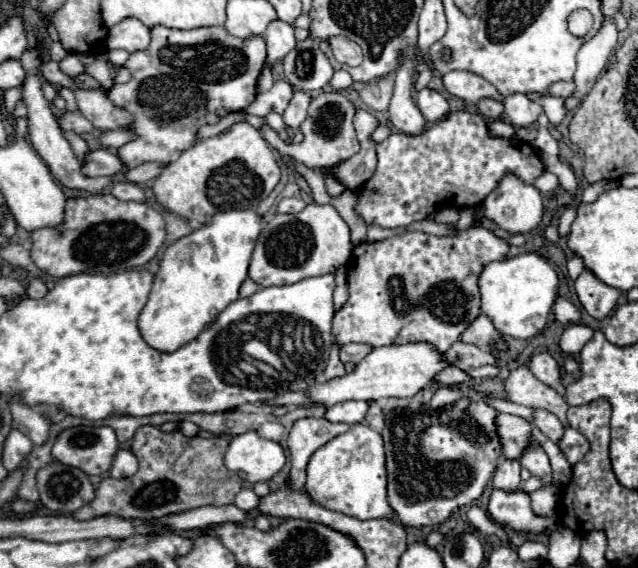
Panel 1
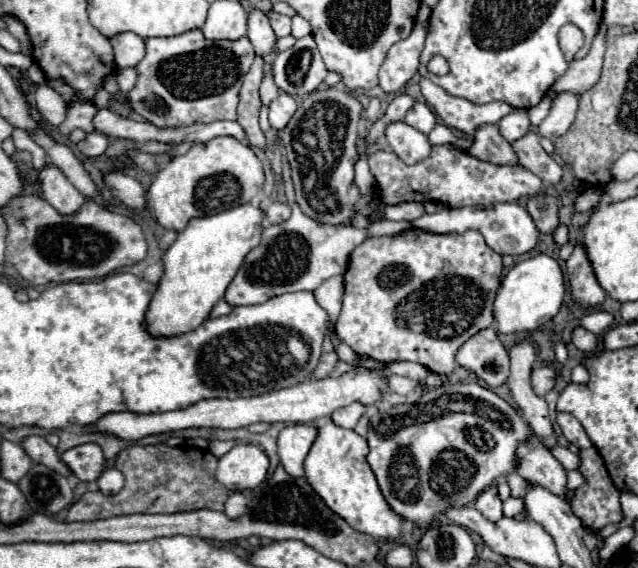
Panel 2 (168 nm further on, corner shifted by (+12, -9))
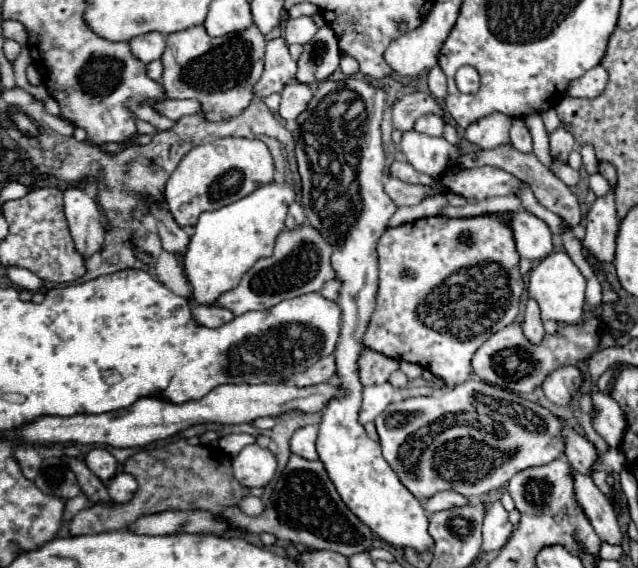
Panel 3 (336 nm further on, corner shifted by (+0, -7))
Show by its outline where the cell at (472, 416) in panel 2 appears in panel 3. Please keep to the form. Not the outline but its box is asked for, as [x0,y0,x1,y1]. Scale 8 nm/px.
[376,380,564,498]

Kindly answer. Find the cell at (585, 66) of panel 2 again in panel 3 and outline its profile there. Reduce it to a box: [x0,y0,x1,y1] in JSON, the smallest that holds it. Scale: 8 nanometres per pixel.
[568,66,608,98]

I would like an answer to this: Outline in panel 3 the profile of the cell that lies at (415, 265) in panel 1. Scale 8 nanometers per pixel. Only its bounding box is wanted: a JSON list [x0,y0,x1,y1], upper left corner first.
[364,212,524,388]

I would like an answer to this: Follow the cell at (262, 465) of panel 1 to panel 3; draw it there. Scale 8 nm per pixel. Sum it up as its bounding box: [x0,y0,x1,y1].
[232,444,276,486]

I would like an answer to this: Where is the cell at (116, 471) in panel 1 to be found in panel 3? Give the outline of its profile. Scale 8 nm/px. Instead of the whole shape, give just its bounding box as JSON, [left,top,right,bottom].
[108,472,138,504]

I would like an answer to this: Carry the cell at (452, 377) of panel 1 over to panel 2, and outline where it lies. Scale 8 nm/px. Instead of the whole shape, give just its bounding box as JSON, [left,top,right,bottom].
[388,374,420,394]

